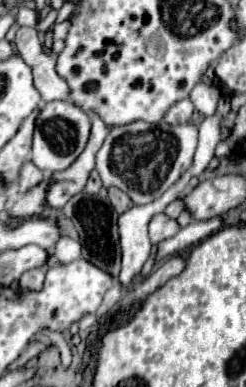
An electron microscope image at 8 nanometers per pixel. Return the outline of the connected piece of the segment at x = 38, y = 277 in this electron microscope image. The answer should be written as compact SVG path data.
M31 269L31 271L23 273L21 279L19 279L21 287L27 289L27 291L41 291L43 281L45 281L45 271L43 269Z

